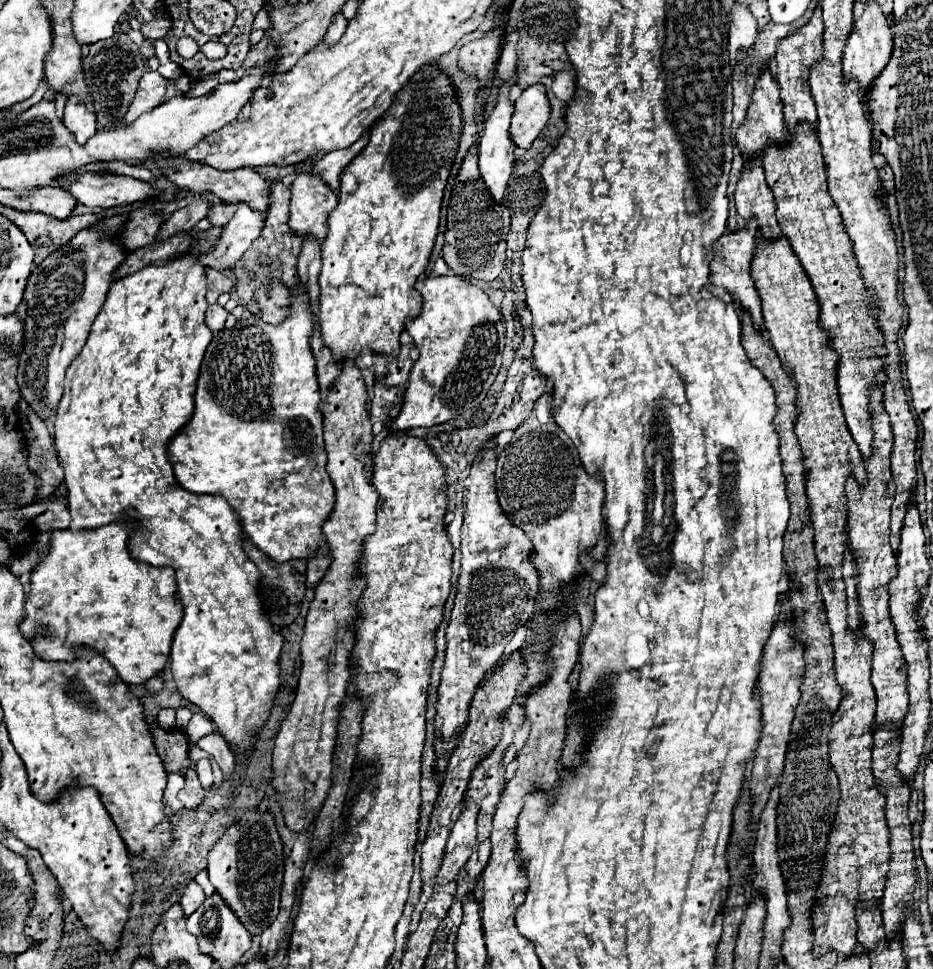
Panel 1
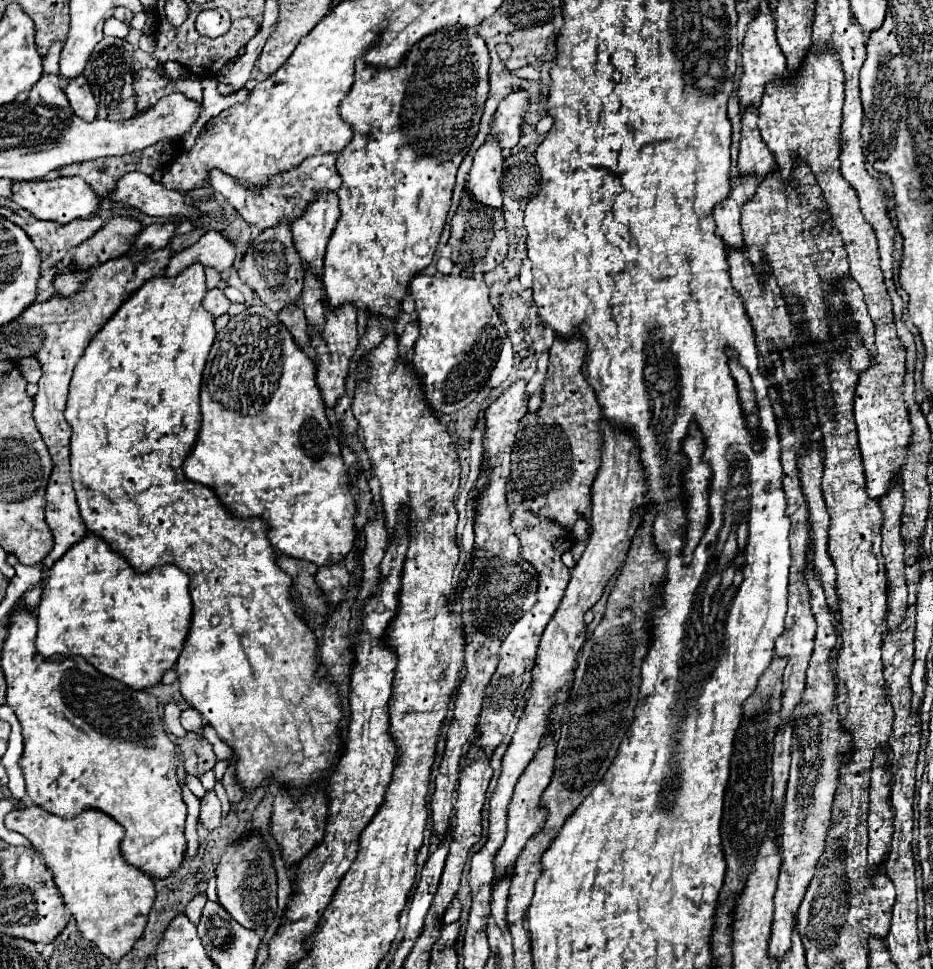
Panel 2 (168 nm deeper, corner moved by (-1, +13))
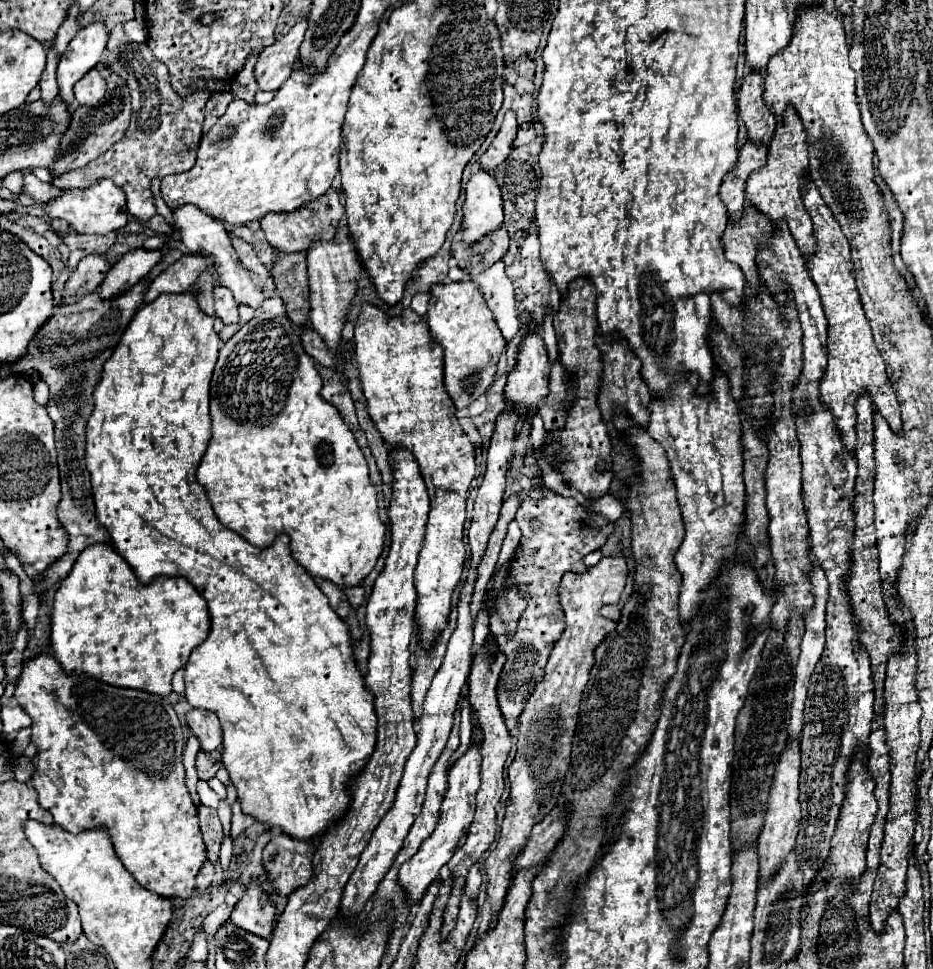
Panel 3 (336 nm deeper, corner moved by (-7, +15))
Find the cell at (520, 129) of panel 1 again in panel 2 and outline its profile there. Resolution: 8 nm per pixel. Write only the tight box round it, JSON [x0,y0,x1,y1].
[490,89,528,149]

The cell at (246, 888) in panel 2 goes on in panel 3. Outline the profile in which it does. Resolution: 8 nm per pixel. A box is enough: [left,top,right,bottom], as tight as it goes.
[232,881,276,937]

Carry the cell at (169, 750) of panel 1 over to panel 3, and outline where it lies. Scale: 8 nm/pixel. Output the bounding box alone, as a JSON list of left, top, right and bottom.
[196,747,222,781]

